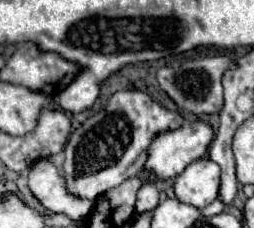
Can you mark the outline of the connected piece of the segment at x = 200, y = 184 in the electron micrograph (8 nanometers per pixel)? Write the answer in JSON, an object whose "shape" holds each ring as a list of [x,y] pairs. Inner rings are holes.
{"shape":[[[211,159],[193,161],[181,175],[175,177],[175,195],[181,203],[205,209],[219,197],[221,169]]]}

